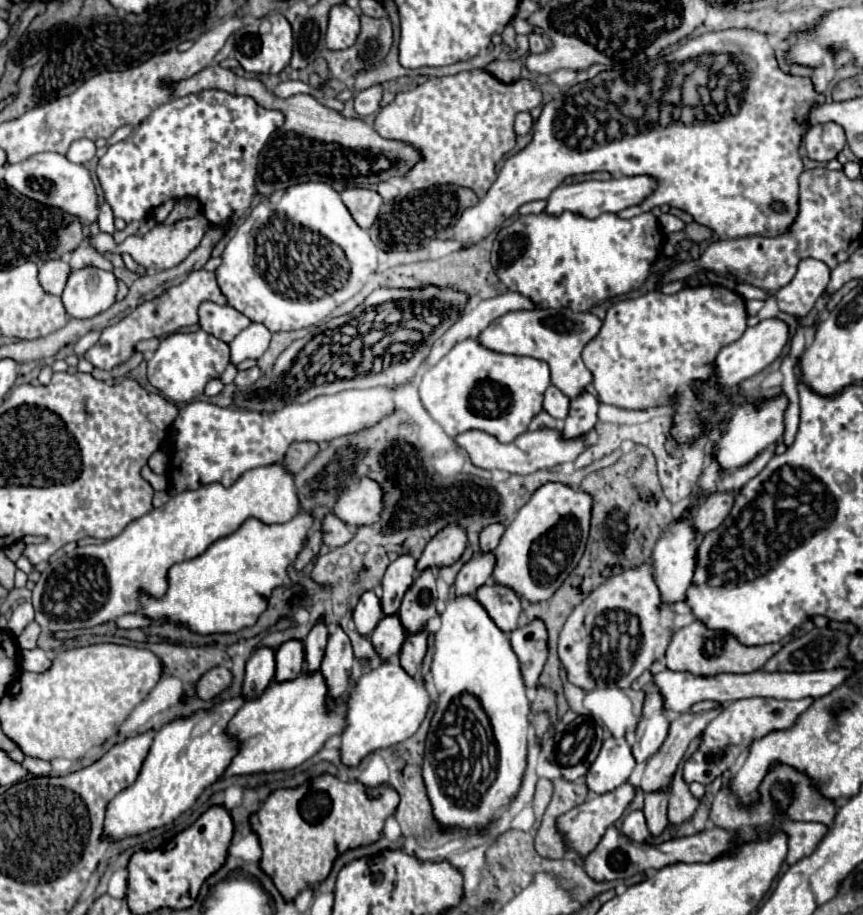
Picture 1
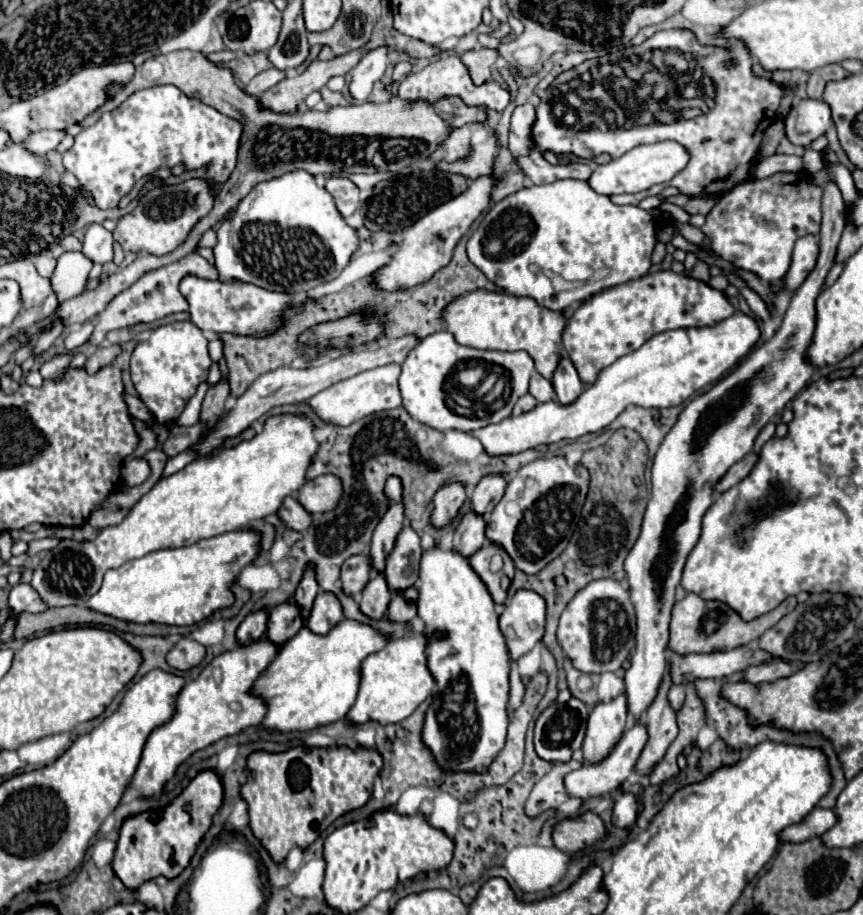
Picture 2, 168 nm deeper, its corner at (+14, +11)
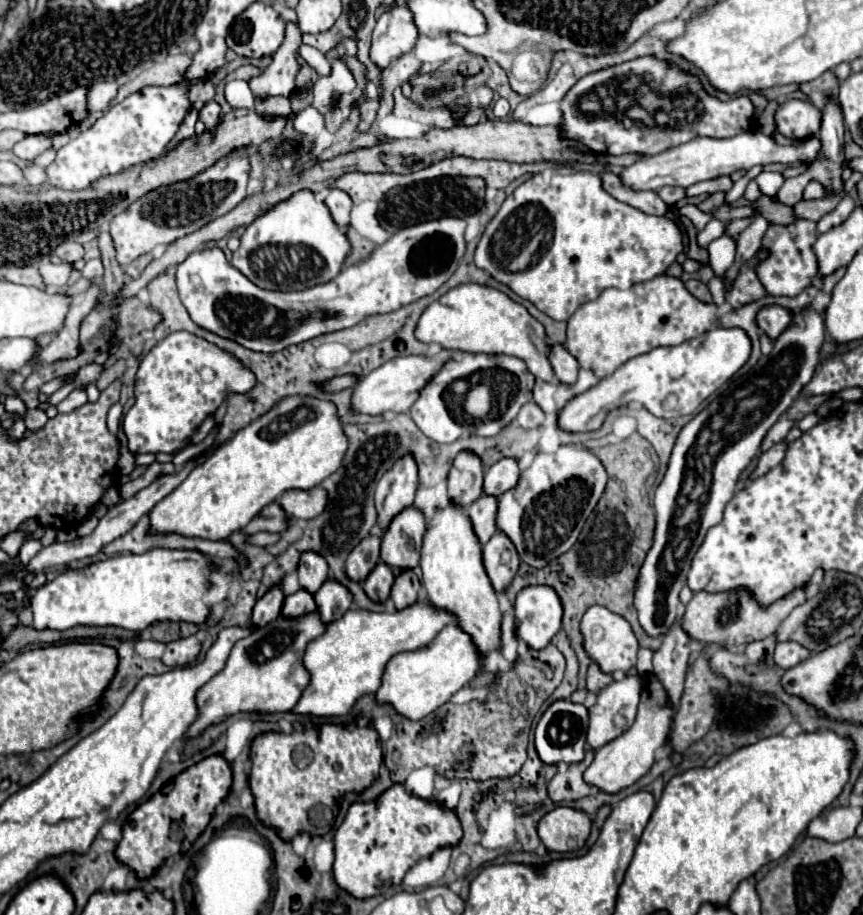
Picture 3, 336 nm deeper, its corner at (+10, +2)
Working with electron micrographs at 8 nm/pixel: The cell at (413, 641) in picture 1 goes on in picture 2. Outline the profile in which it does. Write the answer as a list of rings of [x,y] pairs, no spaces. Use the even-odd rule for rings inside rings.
[[[414,588],[394,594],[392,602],[388,606],[388,618],[392,622],[408,624],[416,616],[416,600],[418,600],[418,592]]]

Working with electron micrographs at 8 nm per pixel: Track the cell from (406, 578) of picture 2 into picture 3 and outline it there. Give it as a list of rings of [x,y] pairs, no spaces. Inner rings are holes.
[[[416,507],[402,509],[392,521],[388,529],[382,533],[382,549],[380,559],[394,569],[414,569],[420,561],[422,537],[426,531],[424,513]]]

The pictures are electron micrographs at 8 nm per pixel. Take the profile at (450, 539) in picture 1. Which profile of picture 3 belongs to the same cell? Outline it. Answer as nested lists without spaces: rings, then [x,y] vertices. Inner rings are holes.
[[[460,451],[454,459],[454,465],[448,473],[448,495],[456,505],[470,505],[484,493],[482,487],[484,467],[476,453]]]

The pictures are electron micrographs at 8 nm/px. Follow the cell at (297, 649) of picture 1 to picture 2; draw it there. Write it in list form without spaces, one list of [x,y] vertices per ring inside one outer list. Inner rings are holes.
[[[286,602],[270,610],[266,636],[268,640],[272,640],[272,644],[280,644],[282,648],[292,636],[296,636],[296,632],[302,626],[304,626],[304,620],[300,616],[298,606],[294,602]]]

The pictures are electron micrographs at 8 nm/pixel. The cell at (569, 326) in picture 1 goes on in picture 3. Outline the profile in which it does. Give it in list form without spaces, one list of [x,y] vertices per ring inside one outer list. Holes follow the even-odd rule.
[[[464,283],[450,289],[440,299],[432,301],[432,305],[428,305],[420,315],[414,329],[414,337],[422,343],[438,343],[444,349],[452,351],[514,355],[528,365],[530,373],[536,379],[548,383],[554,381],[554,369],[548,361],[544,327],[526,311],[526,307],[512,301],[502,291],[486,285]]]

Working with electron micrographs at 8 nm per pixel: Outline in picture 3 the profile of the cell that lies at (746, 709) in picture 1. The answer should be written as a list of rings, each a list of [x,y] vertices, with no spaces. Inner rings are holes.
[[[782,641],[776,645],[774,651],[774,661],[780,669],[790,669],[794,665],[798,665],[800,661],[804,661],[808,657],[808,649],[804,649],[804,645],[796,643],[796,641]]]

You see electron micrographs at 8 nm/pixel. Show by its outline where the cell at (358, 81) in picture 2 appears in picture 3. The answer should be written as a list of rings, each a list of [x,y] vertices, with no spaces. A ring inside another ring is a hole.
[[[394,7],[392,11],[382,13],[374,27],[372,35],[372,61],[386,69],[394,59],[408,53],[418,37],[418,29],[412,21],[412,11],[404,7]]]

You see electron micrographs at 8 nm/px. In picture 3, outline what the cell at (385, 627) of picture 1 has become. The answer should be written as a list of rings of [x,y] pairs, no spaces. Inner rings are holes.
[[[378,561],[376,567],[370,571],[370,575],[362,581],[362,587],[370,599],[386,601],[390,595],[392,583],[394,583],[394,569],[390,565],[384,565],[382,561]]]

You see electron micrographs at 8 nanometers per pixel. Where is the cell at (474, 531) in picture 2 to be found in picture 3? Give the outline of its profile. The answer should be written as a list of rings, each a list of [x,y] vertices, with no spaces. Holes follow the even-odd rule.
[[[480,495],[472,505],[466,507],[468,517],[472,519],[474,531],[484,545],[496,531],[496,511],[498,511],[498,499],[492,495]]]

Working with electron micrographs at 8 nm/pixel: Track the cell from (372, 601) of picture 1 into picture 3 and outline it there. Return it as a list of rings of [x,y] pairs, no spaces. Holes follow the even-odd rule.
[[[368,535],[346,559],[346,573],[354,581],[364,581],[374,565],[380,561],[380,537]]]

